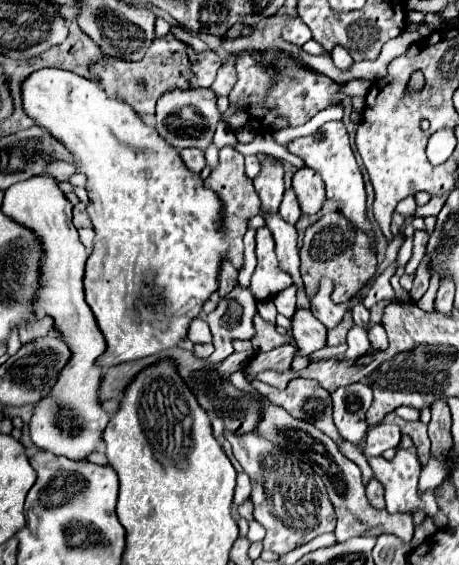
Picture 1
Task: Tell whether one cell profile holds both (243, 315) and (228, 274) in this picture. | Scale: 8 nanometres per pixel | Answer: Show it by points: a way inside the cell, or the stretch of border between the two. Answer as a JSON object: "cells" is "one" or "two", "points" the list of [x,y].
{"cells":"two","points":[[220,297],[227,296],[227,294],[229,294],[229,292],[231,292],[231,290],[235,287],[235,284],[238,283]]}

